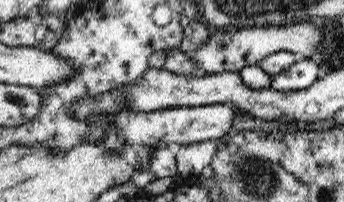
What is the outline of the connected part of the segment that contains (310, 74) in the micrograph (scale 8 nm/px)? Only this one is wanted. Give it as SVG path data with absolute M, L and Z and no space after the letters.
M299 58L286 70L271 78L269 88L278 92L304 90L318 78L319 61L314 58Z

